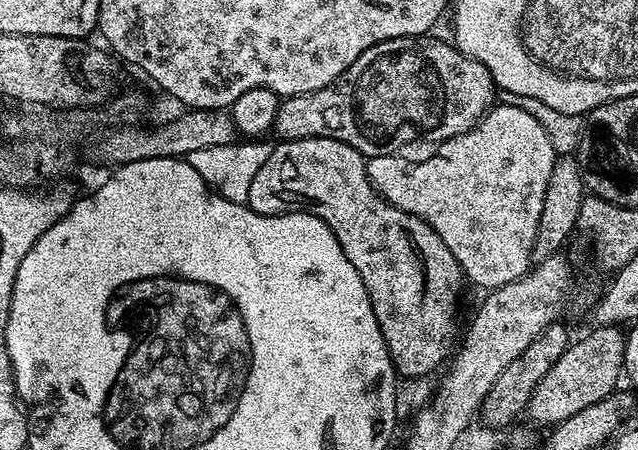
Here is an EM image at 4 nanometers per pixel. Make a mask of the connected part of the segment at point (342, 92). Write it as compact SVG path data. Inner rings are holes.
M428 34L426 36L406 36L405 38L393 38L381 42L377 46L369 46L369 50L365 50L365 54L361 54L361 58L357 58L357 62L353 62L353 66L349 66L343 73L338 76L329 86L325 86L321 90L313 90L309 94L301 94L300 96L286 97L280 103L277 110L277 118L273 127L274 135L279 135L280 141L285 140L304 140L305 138L321 138L328 136L337 142L345 142L349 146L353 146L358 150L364 158L373 156L394 156L397 148L395 148L395 136L407 136L411 132L411 124L415 128L419 128L419 132L425 139L430 142L438 142L441 140L448 140L454 136L460 136L470 130L475 123L483 117L483 113L488 108L496 103L497 89L493 78L489 74L489 70L485 70L485 66L481 66L479 62L473 58L469 58L464 52L460 52L455 47L454 43L443 40L434 40L434 35Z

